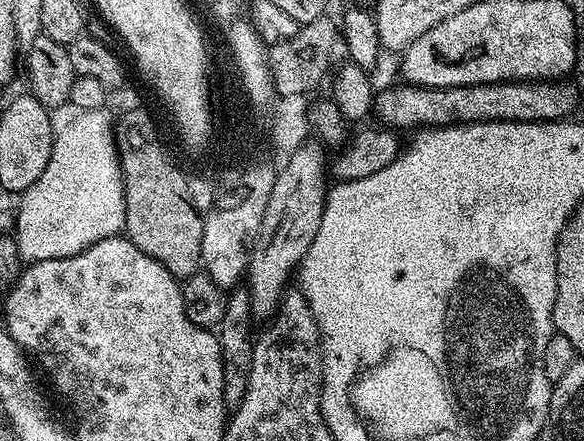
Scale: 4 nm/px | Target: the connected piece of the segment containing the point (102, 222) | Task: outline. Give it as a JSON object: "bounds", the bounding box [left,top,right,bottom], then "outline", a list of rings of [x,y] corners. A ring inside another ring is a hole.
{"bounds":[18,109,126,264],"outline":[[[86,109],[54,137],[54,148],[44,173],[30,188],[21,192],[22,212],[18,225],[30,229],[30,241],[21,246],[27,264],[45,259],[78,255],[96,241],[123,234],[126,206],[122,188],[122,165],[114,141],[114,123],[102,109]]]}

